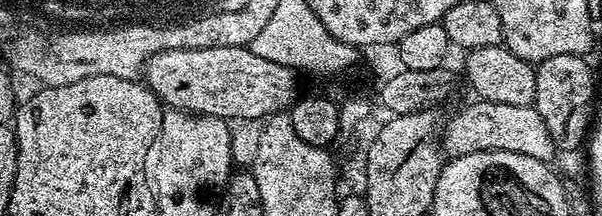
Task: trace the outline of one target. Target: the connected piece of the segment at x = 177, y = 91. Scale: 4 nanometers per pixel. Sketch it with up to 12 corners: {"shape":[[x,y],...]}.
{"shape":[[252,47],[163,50],[162,105],[223,121],[284,113],[298,73]]}

